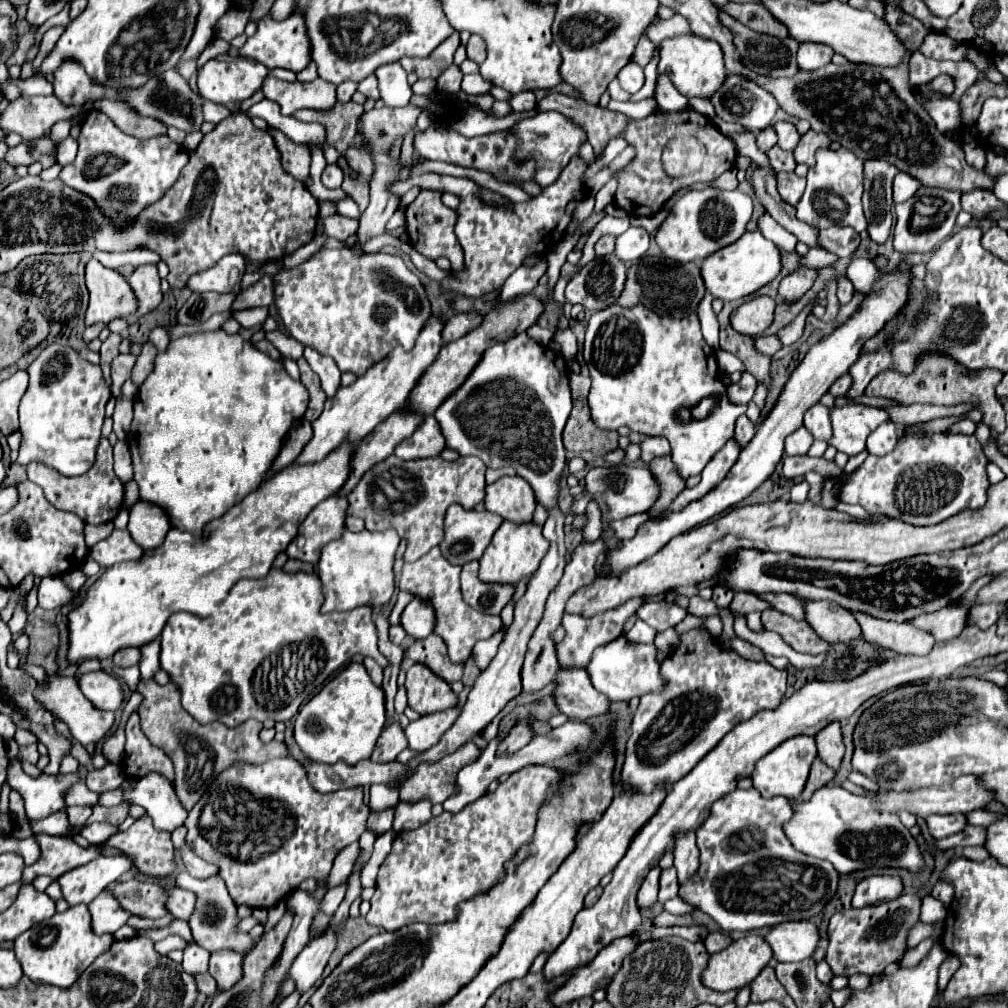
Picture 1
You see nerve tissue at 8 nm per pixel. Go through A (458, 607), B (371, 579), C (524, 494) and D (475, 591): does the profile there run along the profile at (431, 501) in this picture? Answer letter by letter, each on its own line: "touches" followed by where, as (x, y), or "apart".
A: touches (422, 555)
B: touches (385, 530)
C: touches (484, 492)
D: apart

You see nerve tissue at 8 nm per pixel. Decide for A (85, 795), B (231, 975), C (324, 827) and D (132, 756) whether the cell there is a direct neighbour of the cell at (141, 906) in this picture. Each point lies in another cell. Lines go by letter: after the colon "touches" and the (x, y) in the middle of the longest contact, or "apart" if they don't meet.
A: apart
B: apart
C: apart
D: apart

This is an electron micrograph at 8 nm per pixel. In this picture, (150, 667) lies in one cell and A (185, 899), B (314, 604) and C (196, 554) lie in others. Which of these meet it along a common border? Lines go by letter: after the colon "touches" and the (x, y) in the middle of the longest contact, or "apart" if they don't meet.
A: apart
B: touches (160, 652)
C: touches (149, 642)

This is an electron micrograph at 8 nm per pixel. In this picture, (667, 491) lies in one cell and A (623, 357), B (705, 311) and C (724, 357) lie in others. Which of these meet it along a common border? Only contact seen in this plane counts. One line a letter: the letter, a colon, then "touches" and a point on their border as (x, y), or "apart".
A: touches (676, 468)
B: apart
C: apart

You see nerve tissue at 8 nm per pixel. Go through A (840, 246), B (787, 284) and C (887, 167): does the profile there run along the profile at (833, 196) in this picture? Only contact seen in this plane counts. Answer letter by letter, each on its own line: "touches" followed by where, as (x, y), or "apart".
A: touches (842, 225)
B: apart
C: touches (862, 197)

